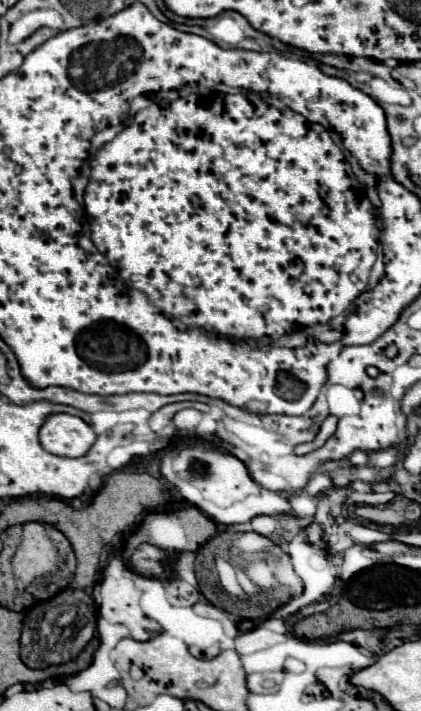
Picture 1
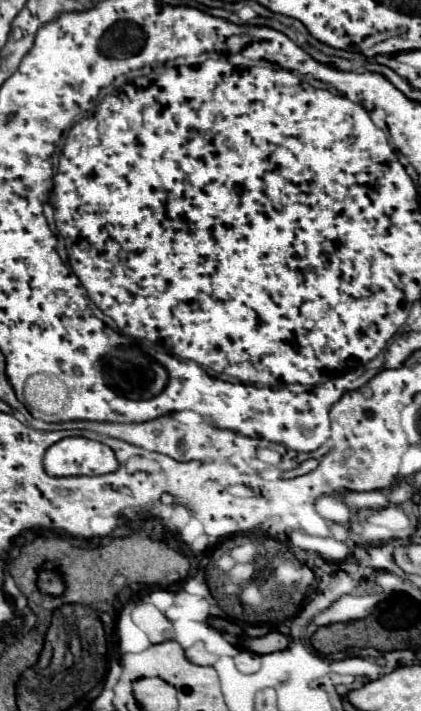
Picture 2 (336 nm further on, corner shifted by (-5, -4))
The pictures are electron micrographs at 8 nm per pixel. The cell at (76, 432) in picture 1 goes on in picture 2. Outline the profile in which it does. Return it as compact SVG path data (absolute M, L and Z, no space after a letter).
M73 436L53 444L45 452L43 466L49 476L97 476L115 472L119 462L109 446Z

